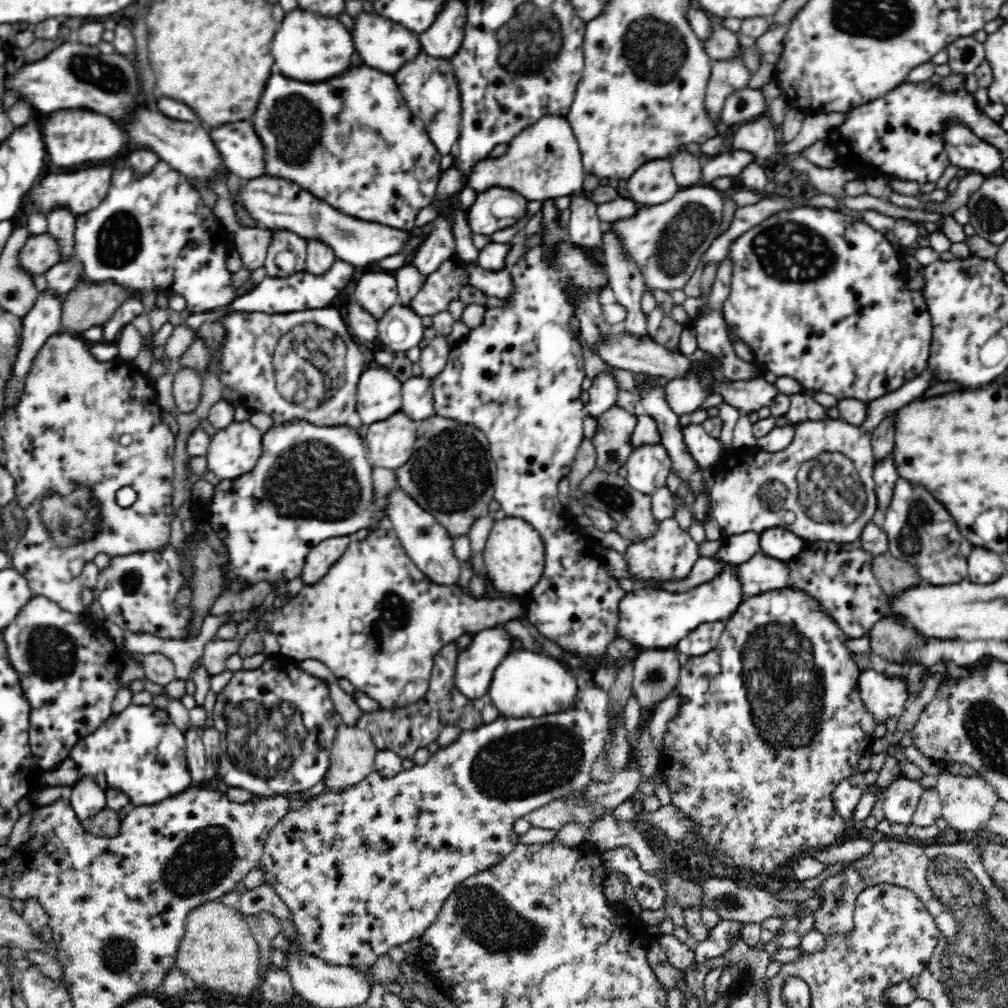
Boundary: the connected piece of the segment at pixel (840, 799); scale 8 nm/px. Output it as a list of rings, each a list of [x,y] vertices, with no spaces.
[[[856,772],[856,774],[839,783],[834,794],[832,794],[834,807],[840,816],[848,818],[853,816],[854,809],[860,802],[862,794],[867,790],[867,784],[864,782],[862,772]]]

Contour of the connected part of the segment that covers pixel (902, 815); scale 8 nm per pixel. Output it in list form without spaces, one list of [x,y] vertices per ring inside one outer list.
[[[898,776],[882,792],[885,817],[894,824],[910,824],[924,790],[918,779]]]

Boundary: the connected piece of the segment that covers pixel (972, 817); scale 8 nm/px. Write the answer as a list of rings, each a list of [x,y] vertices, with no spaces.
[[[946,770],[936,773],[936,790],[941,799],[941,816],[956,830],[984,830],[992,818],[996,804],[999,802],[997,793],[979,774],[975,777],[954,775]]]

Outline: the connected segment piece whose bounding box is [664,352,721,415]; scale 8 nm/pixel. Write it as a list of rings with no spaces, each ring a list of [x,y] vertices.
[[[706,354],[706,359],[692,360],[690,372],[668,380],[664,386],[667,403],[678,415],[700,409],[706,398],[712,395],[716,380],[713,373],[721,370],[721,362],[713,354]]]

